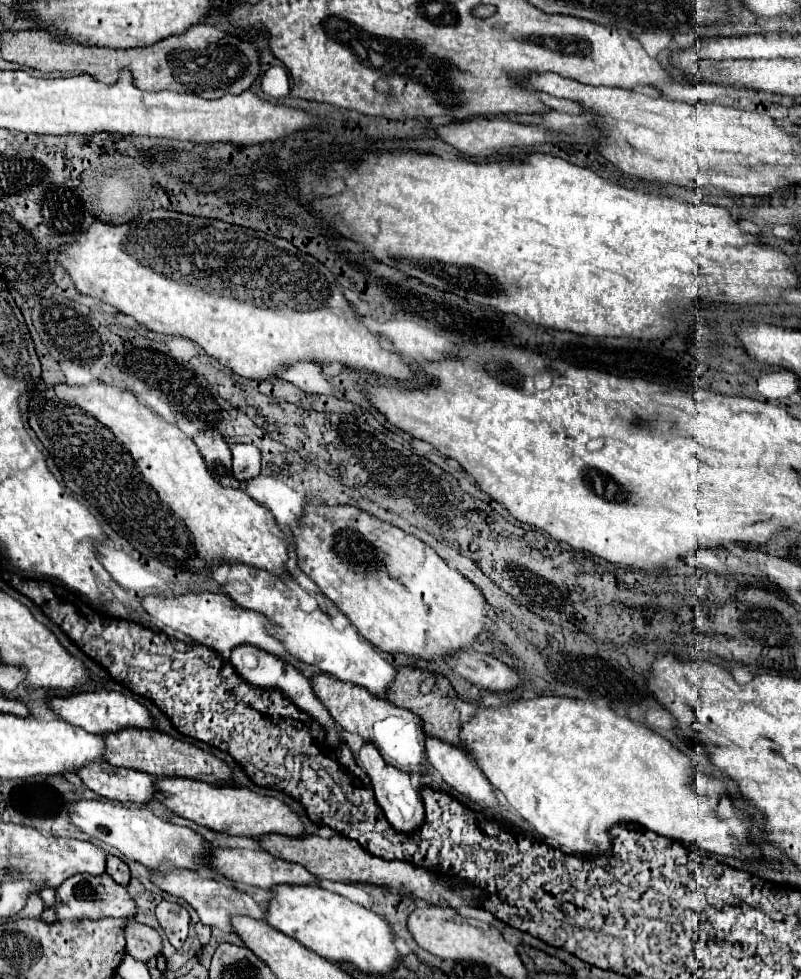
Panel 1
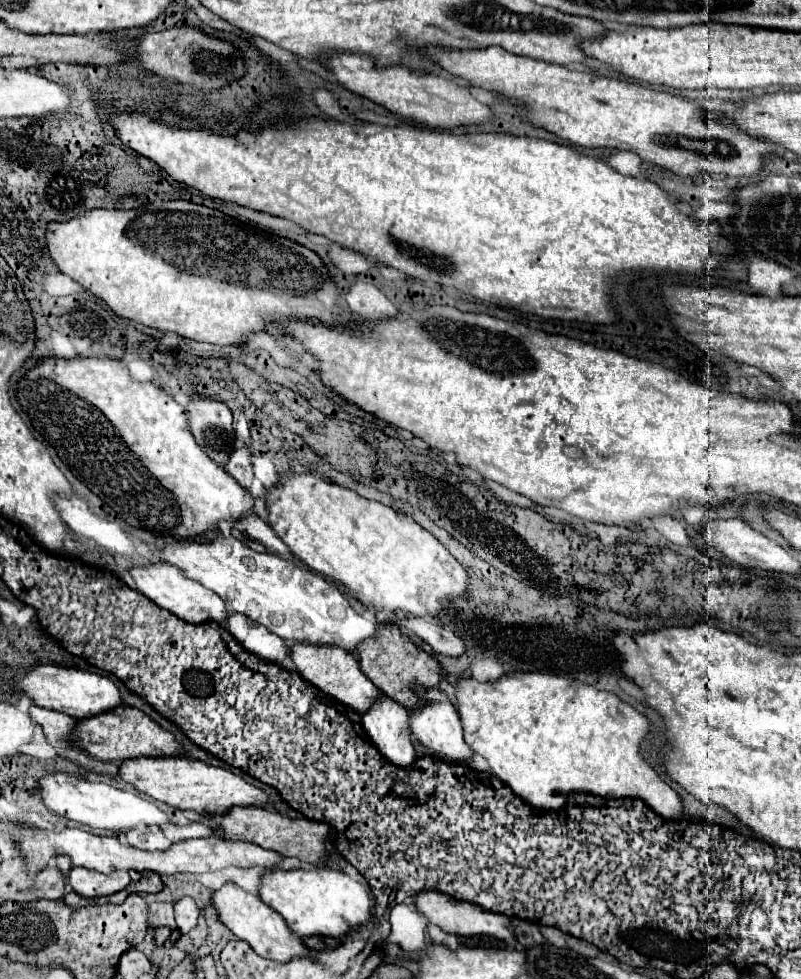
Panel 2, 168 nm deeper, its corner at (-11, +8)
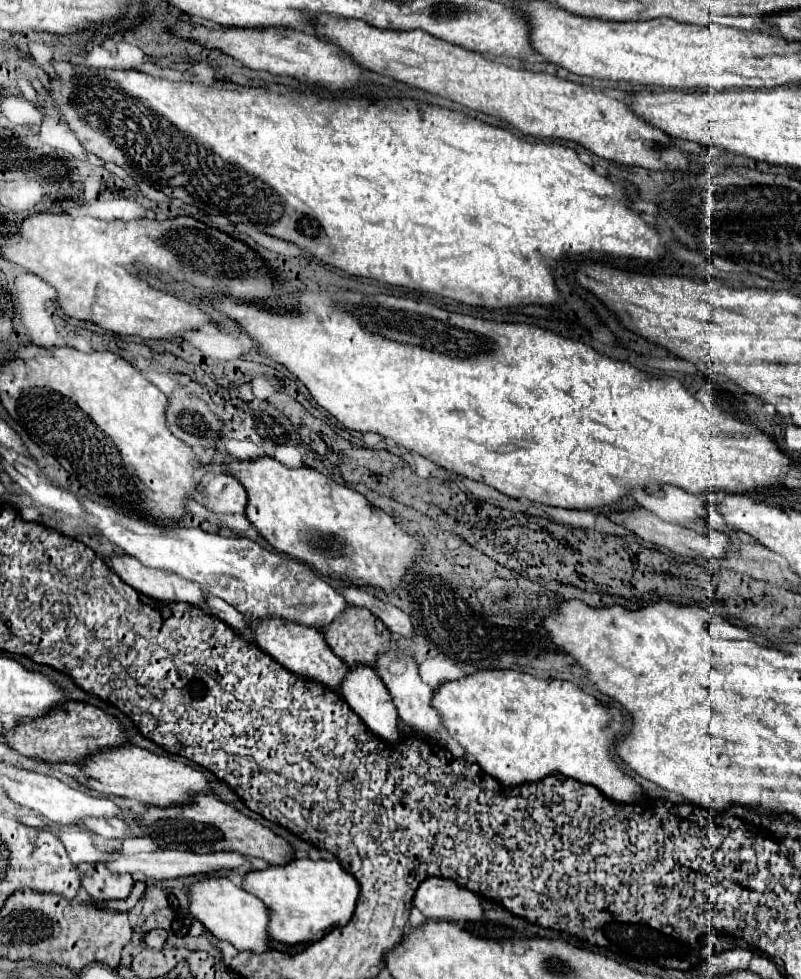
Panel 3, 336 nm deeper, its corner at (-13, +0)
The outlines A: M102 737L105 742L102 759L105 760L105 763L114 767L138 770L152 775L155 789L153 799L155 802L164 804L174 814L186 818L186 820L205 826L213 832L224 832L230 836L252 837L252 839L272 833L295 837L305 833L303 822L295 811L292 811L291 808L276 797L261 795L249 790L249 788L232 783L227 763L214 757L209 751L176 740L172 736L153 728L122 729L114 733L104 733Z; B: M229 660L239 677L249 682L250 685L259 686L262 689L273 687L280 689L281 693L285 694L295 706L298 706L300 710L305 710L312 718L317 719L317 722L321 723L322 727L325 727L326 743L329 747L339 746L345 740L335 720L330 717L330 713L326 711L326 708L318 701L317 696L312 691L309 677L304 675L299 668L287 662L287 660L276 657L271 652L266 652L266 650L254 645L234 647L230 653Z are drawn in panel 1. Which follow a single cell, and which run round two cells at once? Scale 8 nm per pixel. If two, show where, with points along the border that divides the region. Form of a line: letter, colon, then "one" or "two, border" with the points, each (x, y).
A: two, border (153, 777), (179, 775), (200, 779), (209, 783), (221, 784), (231, 782)
B: one

